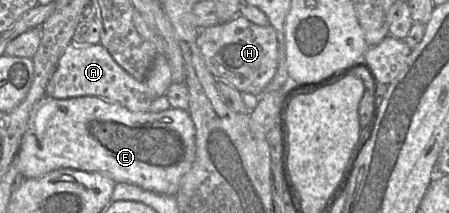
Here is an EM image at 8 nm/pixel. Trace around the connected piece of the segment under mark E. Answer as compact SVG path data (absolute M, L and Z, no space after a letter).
M94 96L68 99L41 98L33 107L16 160L25 178L38 178L53 170L71 168L100 173L115 183L129 183L163 195L176 196L182 177L189 171L196 153L195 126L187 110L169 108L154 113L134 112Z

